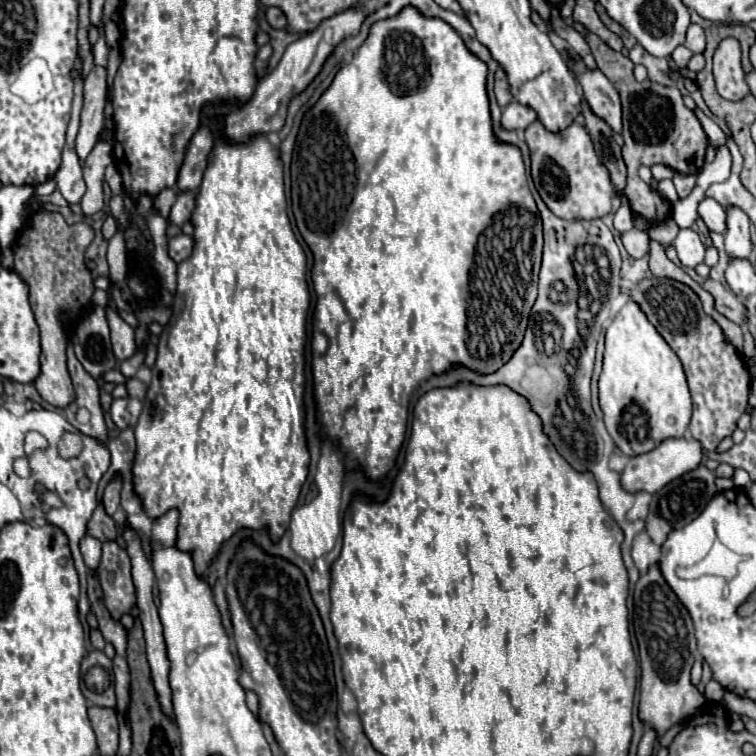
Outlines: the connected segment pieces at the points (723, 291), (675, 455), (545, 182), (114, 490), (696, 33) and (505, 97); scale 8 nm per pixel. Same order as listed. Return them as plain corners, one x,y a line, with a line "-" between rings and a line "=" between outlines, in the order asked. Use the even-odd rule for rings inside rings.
710,277
702,283
702,287
714,297
714,307
716,307
716,311
720,315
728,317
734,323
744,321
744,307
742,307
742,303
738,301
738,297
732,291
728,291
722,283
718,283
718,281
710,279
=
666,439
662,441
656,449
652,449
650,453
632,457
626,465
626,469
622,471
622,487
624,491
630,493
640,493
646,491
650,495
654,495
656,491
660,491
666,483
682,477
686,471
692,471
694,467
698,467
702,461
702,445
698,441
688,441
688,439
=
536,121
526,129
526,143
528,143
528,149
530,149
530,159
532,159
534,185
540,193
542,201
546,203
546,207
556,217
562,217
562,219
596,219
596,217
604,217
604,215
610,213
610,201
614,197
612,183
610,183
606,167
600,163
600,159
594,153
590,135
586,133
586,129
582,125
572,123
564,131
564,135
560,137
560,135
546,131
544,125
540,121
=
114,479
108,483
108,487
104,489
104,497
102,497
102,505
106,509
106,513
112,517
120,505
120,489
122,489
122,483
120,479
=
690,25
686,33
686,43
684,43
692,53
702,53
704,51
704,29
700,25
=
498,67
496,77
494,77
494,95
496,95
496,101
498,101
500,107
506,107
512,101
512,95
510,95
510,89
508,89
508,81
506,81
506,73
500,67

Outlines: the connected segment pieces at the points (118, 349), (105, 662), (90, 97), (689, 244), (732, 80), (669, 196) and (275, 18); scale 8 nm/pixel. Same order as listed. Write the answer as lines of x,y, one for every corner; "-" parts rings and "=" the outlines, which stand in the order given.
108,307
108,323
110,323
110,339
112,339
112,351
118,361
124,361
134,355
136,351
136,341
134,341
134,329
124,323
116,309
=
92,649
86,657
84,657
84,661
82,661
82,673
86,673
90,667
96,667
96,665
100,665
100,667
104,667
108,673
112,671
112,661
104,655
104,651
98,651
98,649
=
94,67
84,81
84,109
82,123
76,137
76,153
84,161
94,149
98,135
104,127
104,101
106,101
106,67
=
680,229
678,237
674,239
674,247
684,267
696,267
704,261
704,243
692,229
=
732,37
722,39
714,53
714,79
718,93
728,101
740,101
750,93
740,67
740,45
=
671,180
659,182
658,192
673,205
679,199
674,184
671,182
=
268,7
266,11
266,19
274,29
284,29
286,27
286,15
282,13
282,9
278,7

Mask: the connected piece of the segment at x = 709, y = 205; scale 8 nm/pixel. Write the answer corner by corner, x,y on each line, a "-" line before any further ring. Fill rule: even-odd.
702,199
698,203
698,217
706,223
708,231
716,231
716,233
724,233
726,231
726,223
724,223
724,209
720,207
720,203
716,203
714,199

